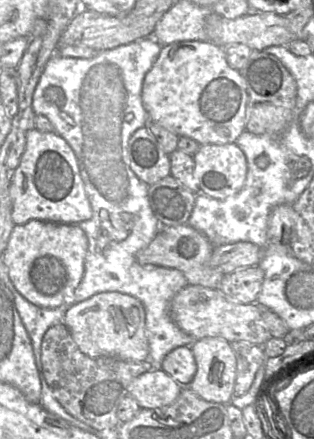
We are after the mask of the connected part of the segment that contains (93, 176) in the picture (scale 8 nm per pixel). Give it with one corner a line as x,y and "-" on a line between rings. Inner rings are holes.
143,38
129,44
97,52
90,59
63,57
54,54
44,67
33,93
32,108
36,115
45,116
72,148
79,174
92,208
92,217
77,225
85,233
88,249
84,274
74,291
73,303
101,292
120,292
137,298
145,311
145,329
149,359
153,368
160,368
165,356
180,346
191,346
195,339
182,331
170,316
172,298
188,285
183,273
176,269
140,265
136,258
155,236
159,227
148,202
148,186
132,172
128,162
128,141
139,128
147,126
150,116
142,103
142,85
147,72
157,60
162,46
154,38

